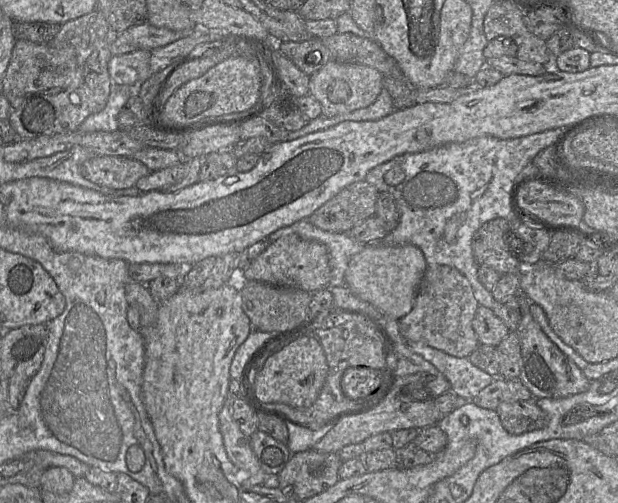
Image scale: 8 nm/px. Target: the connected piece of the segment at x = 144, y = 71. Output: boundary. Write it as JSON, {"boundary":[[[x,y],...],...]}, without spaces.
{"boundary":[[[136,49],[122,55],[111,56],[108,72],[113,84],[138,87],[153,73],[150,70],[151,51]]]}

